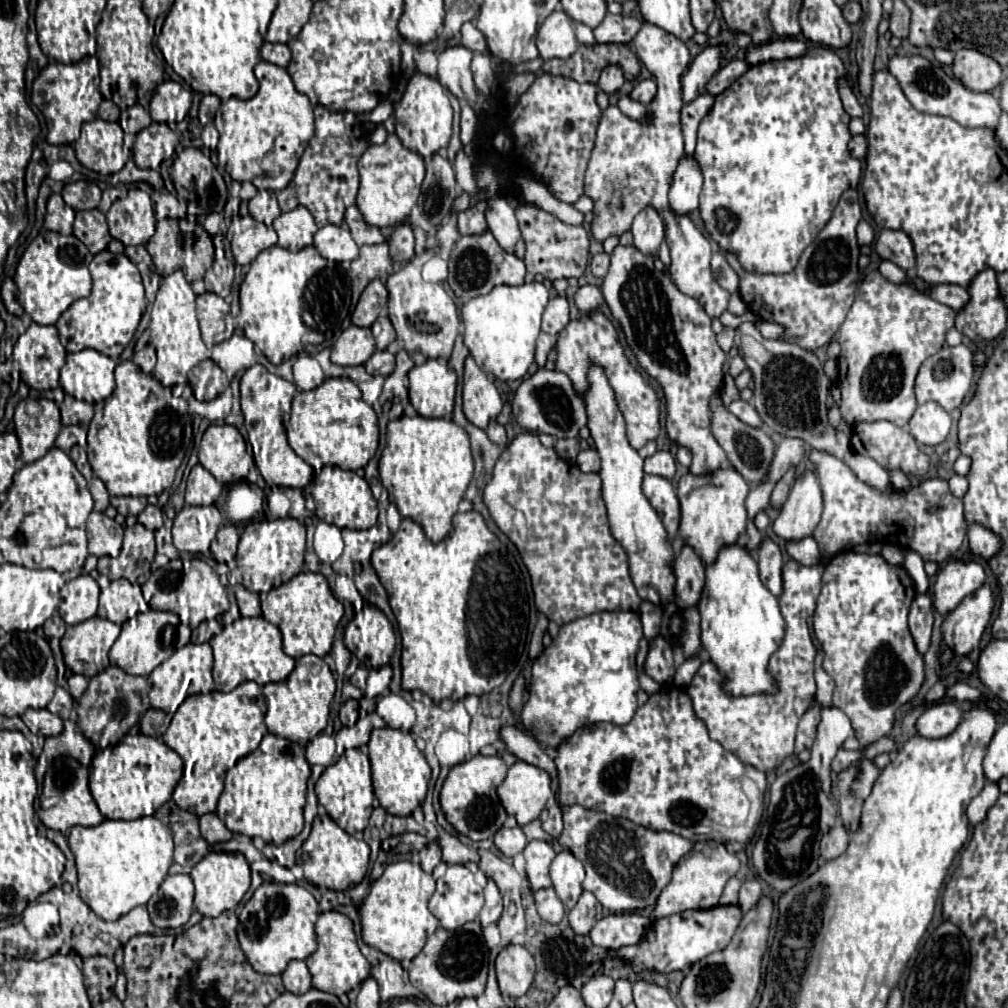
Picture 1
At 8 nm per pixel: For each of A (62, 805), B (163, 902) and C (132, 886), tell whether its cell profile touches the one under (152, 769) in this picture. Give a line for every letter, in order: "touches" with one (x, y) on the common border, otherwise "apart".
A: touches (92, 796)
B: apart
C: touches (128, 819)

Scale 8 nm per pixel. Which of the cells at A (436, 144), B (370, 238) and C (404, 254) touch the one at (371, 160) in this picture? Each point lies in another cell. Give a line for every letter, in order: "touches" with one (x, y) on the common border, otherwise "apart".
A: touches (408, 148)
B: touches (365, 220)
C: touches (398, 224)

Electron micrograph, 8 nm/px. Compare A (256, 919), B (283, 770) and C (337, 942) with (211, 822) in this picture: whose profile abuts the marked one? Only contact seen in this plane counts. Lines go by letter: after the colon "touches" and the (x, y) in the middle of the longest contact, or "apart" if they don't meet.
A: apart
B: touches (224, 822)
C: apart

